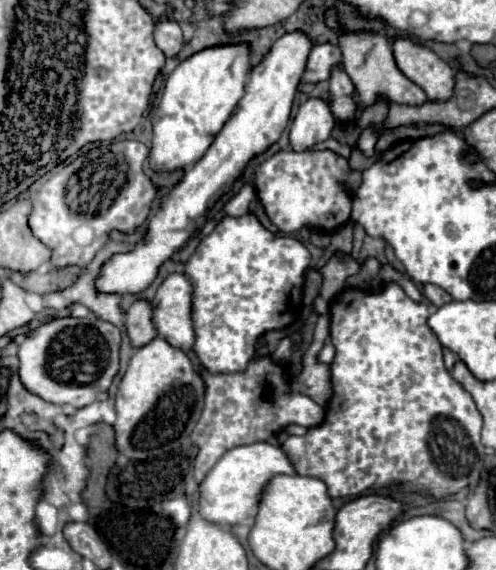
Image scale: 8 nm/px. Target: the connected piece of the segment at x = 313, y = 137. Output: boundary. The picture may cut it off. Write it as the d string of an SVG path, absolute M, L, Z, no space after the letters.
M310 98L300 106L292 126L290 126L290 148L294 152L310 150L314 144L330 138L332 128L336 126L330 108L320 98Z

